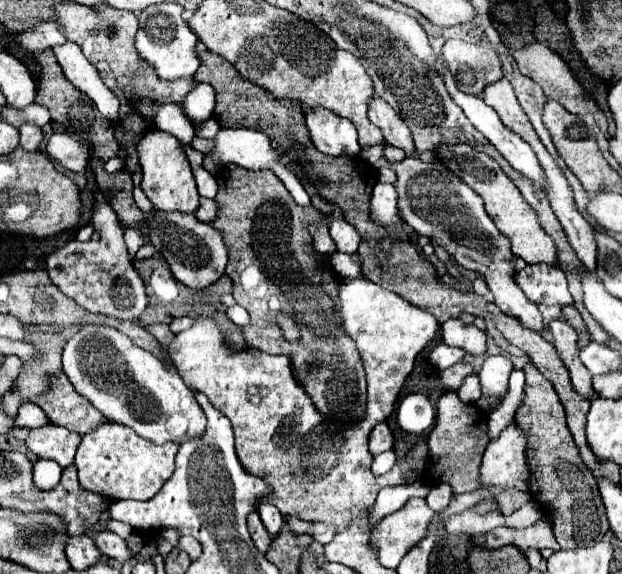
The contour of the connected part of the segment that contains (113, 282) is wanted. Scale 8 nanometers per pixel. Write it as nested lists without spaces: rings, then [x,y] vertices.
[[[101,203],[93,205],[91,223],[93,223],[95,231],[99,231],[101,239],[96,242],[80,242],[73,240],[61,247],[61,249],[57,249],[55,253],[51,253],[49,259],[47,259],[47,273],[49,273],[51,281],[53,281],[65,295],[69,295],[77,305],[81,305],[83,309],[87,309],[87,311],[91,311],[91,313],[111,315],[111,317],[117,317],[117,319],[137,321],[139,315],[143,313],[143,309],[147,307],[147,295],[145,295],[145,285],[143,285],[141,277],[137,275],[137,271],[135,271],[133,265],[131,265],[131,257],[129,257],[127,247],[125,247],[121,223],[119,223],[117,215],[113,213],[113,209],[111,209],[109,205],[101,205]]]

